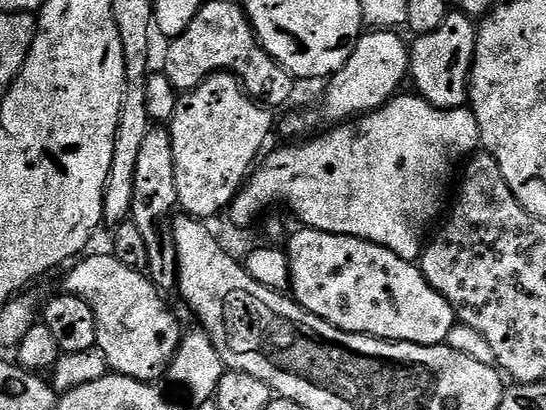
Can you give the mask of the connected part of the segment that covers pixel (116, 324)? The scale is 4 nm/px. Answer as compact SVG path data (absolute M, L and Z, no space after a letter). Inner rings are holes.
M112 253L84 258L74 261L64 271L63 290L66 294L85 298L87 304L91 304L91 312L95 312L97 321L96 349L103 352L112 373L120 374L122 378L156 383L183 341L181 322L165 303L166 295L142 271L119 264Z

